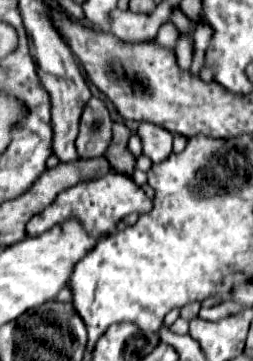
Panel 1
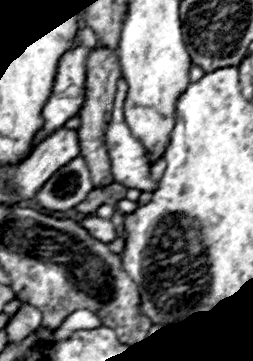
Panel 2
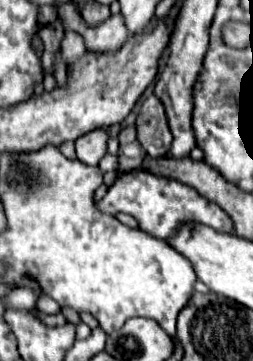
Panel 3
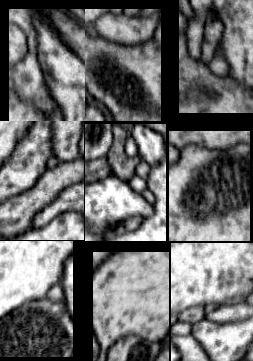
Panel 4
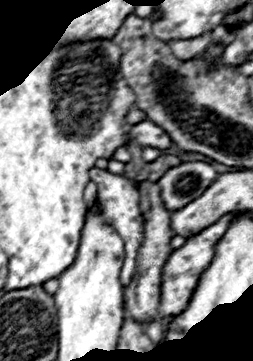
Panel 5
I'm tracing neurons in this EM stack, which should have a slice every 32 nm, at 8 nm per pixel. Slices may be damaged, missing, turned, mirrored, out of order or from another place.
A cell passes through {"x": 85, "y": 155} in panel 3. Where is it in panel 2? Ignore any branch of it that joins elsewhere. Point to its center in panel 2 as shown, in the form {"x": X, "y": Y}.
{"x": 100, "y": 228}

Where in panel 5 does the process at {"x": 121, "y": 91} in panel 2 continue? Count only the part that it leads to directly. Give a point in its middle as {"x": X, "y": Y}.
{"x": 117, "y": 202}

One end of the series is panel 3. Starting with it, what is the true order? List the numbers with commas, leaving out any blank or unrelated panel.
3, 1, 4, 5, 2

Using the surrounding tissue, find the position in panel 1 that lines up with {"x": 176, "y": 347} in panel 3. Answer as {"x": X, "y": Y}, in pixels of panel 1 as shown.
{"x": 89, "y": 355}

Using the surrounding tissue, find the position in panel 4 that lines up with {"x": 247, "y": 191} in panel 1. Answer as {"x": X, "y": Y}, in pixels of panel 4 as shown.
{"x": 243, "y": 206}

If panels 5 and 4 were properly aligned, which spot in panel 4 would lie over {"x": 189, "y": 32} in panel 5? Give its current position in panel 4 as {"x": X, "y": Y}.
{"x": 234, "y": 53}

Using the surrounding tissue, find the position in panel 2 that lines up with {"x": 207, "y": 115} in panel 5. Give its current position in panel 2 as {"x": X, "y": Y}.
{"x": 51, "y": 256}

